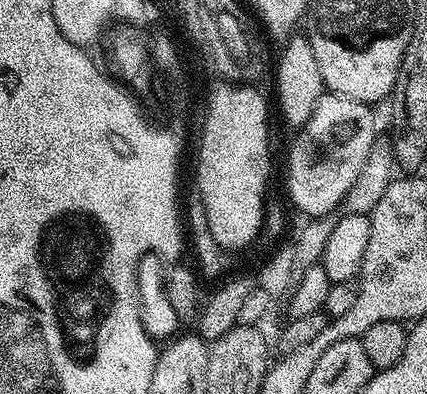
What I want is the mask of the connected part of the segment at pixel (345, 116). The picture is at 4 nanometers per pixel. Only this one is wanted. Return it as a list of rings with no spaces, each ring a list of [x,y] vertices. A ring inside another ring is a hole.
[[[323,92],[316,103],[312,115],[297,130],[298,138],[286,157],[286,189],[290,192],[288,201],[307,218],[329,217],[341,206],[342,201],[352,191],[352,183],[356,183],[356,175],[360,175],[360,167],[364,167],[364,159],[368,159],[368,151],[374,146],[374,113],[365,101],[348,99],[339,93]]]

